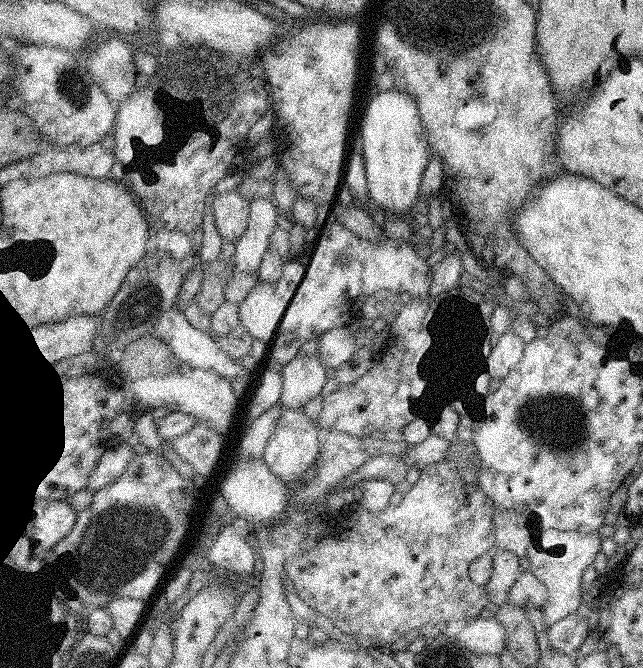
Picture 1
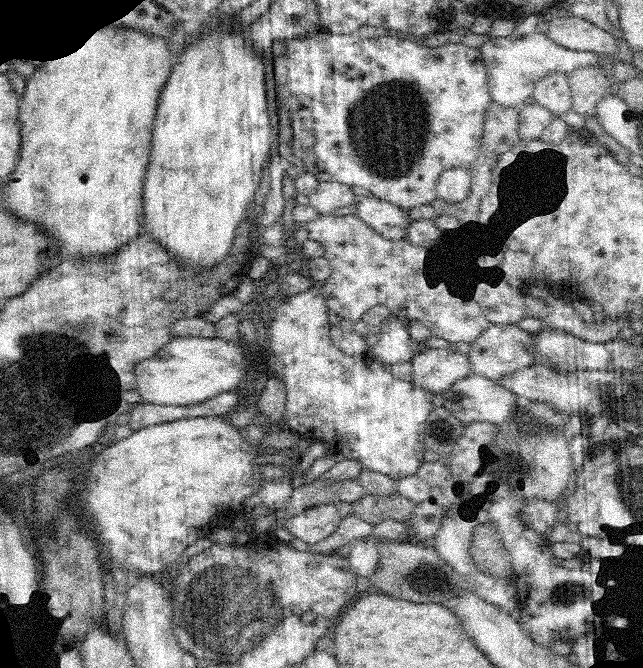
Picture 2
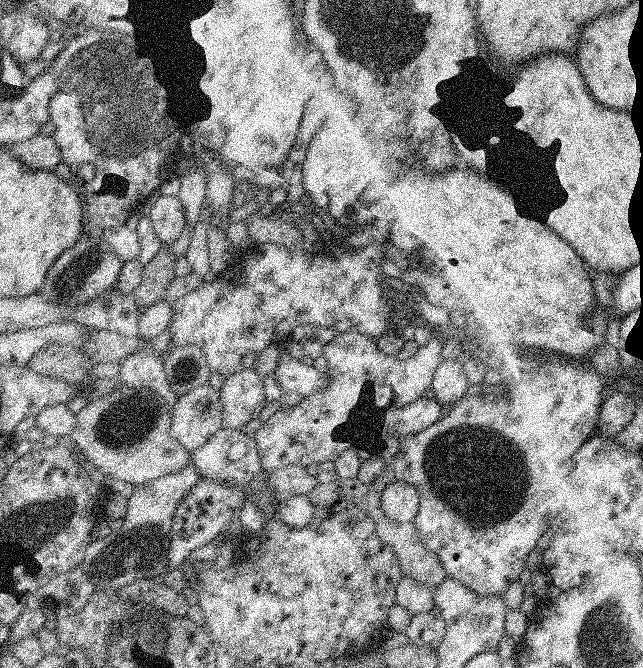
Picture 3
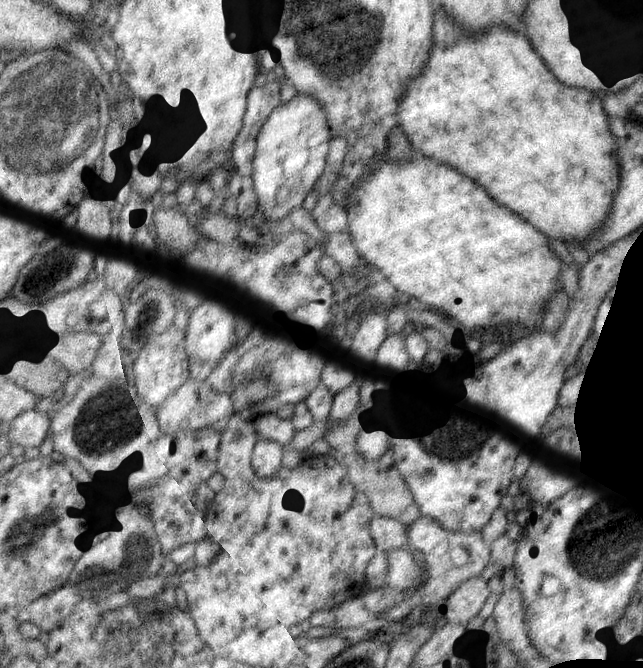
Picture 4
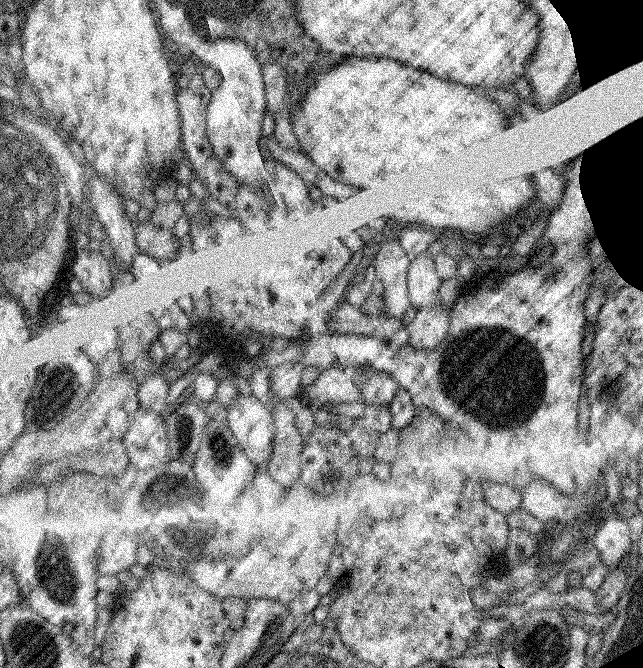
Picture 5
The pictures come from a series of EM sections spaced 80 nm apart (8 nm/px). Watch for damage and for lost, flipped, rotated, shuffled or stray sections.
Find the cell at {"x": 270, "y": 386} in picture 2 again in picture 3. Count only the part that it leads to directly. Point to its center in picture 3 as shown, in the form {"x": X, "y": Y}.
{"x": 269, "y": 230}

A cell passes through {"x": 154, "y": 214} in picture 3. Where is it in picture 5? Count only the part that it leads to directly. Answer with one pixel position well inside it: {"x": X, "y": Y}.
{"x": 96, "y": 278}

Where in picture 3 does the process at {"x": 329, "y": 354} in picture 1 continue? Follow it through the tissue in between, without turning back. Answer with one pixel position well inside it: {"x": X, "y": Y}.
{"x": 291, "y": 375}

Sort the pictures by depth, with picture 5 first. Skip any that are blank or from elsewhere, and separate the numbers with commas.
5, 4, 3, 2, 1

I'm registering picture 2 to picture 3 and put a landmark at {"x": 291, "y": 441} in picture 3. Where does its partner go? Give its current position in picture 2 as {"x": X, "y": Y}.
{"x": 451, "y": 309}

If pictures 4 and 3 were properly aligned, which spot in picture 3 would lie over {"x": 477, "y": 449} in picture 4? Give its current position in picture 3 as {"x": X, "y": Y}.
{"x": 500, "y": 524}

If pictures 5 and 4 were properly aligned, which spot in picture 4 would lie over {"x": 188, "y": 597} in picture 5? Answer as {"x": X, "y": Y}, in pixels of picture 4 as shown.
{"x": 69, "y": 490}

